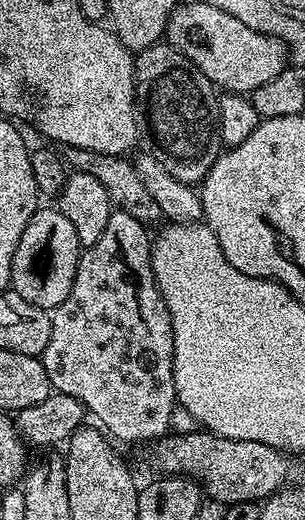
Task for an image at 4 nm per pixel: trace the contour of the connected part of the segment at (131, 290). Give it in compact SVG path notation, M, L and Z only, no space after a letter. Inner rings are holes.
M114 210L99 241L82 250L67 301L52 308L51 341L39 358L47 369L50 388L56 394L75 397L114 440L152 444L170 434L169 422L178 401L173 380L173 326L151 265L151 235L145 231L146 224L131 213Z

